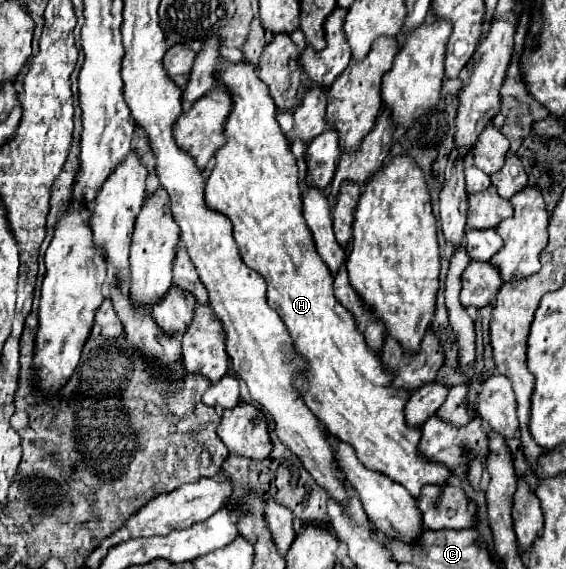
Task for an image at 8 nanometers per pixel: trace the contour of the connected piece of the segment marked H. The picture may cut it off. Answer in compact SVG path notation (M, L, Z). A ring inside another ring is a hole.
M226 59L222 61L224 69L218 73L220 85L226 85L232 93L234 109L226 121L226 145L216 153L216 167L212 169L206 181L206 205L214 211L220 211L230 217L234 225L234 241L240 249L242 261L260 273L268 285L268 305L280 315L284 325L288 327L290 337L294 339L296 351L306 357L310 363L310 371L298 379L298 389L312 409L320 423L332 433L332 445L340 451L340 469L358 491L358 497L368 513L368 519L376 525L378 531L388 535L390 539L402 541L412 545L424 533L422 513L416 505L420 491L424 485L438 485L444 487L452 477L452 471L436 461L428 461L418 451L418 443L422 437L422 427L408 427L404 419L404 407L410 399L410 393L404 389L392 387L392 373L384 369L378 353L368 347L364 335L360 335L356 319L352 311L348 311L336 297L334 297L334 277L330 269L324 265L320 255L316 253L312 233L302 217L302 197L298 199L298 165L296 157L290 151L290 143L286 135L280 131L276 123L276 105L268 95L268 87L260 81L256 69L250 63L230 65Z

